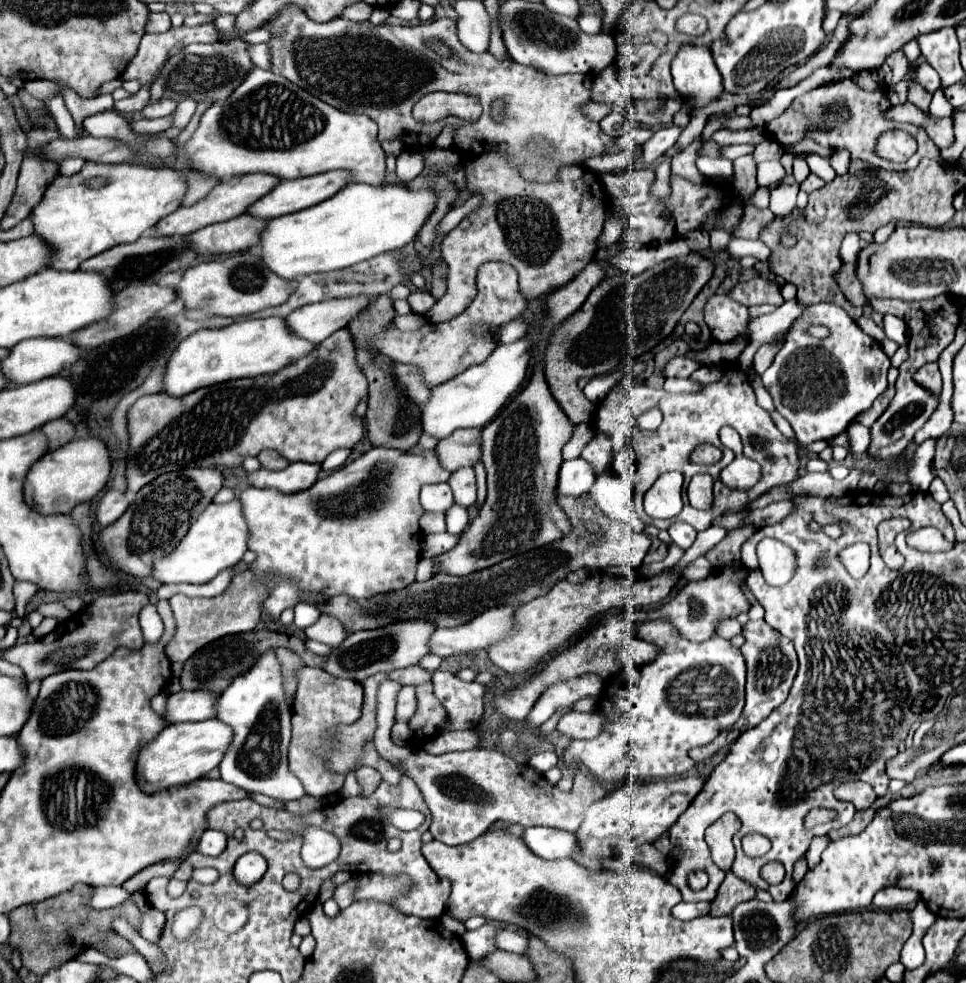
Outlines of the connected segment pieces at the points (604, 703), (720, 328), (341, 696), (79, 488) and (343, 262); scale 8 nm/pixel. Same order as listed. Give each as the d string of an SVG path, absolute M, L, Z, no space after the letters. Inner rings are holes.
M648 620L636 626L636 638L654 644L660 652L658 656L640 668L638 682L626 688L622 698L606 698L602 694L596 712L604 716L604 730L592 740L572 740L564 750L562 758L566 764L582 762L598 780L606 784L620 786L628 780L668 780L676 778L690 768L694 768L688 750L694 746L710 744L720 732L736 724L744 708L744 682L746 682L746 662L740 648L732 646L730 640L720 636L708 642L688 642L680 638L672 624L664 620Z
M714 294L704 306L704 320L718 342L732 342L746 334L748 310L728 294Z
M300 666L296 670L298 690L294 698L294 716L292 716L292 742L288 750L288 766L294 776L298 776L306 792L314 798L340 792L344 784L342 774L332 774L324 768L324 762L318 758L318 748L324 746L324 736L328 728L336 724L352 724L360 718L362 708L362 686L352 680L342 680L326 674L322 668Z
M94 438L72 440L58 450L46 452L26 474L24 500L38 514L70 514L74 506L90 502L104 486L110 474L110 456L106 446Z
M352 184L336 192L332 198L294 212L286 214L274 220L268 220L266 228L260 232L260 242L250 248L256 256L262 258L264 266L268 266L274 274L278 274L284 280L294 280L298 276L314 274L314 272L328 272L328 270L342 270L348 266L354 266L358 262L364 262L372 256L398 250L412 242L422 228L424 220L432 212L436 198L434 192L430 190L420 190L420 192L410 192L404 186L368 186L368 184Z

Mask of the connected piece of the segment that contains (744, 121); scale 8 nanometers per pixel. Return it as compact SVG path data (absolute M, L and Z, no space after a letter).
M733 114L732 116L714 119L705 125L701 134L701 143L711 140L713 133L720 129L740 130L752 127L754 125L752 125L752 121L748 116Z

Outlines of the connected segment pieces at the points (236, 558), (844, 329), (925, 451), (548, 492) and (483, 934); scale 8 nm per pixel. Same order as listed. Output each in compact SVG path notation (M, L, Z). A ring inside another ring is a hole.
M232 500L228 504L210 504L200 518L190 526L188 534L178 542L176 550L172 554L166 554L164 558L156 558L152 564L152 578L160 584L170 582L190 582L190 584L204 584L210 582L218 572L224 568L230 568L238 564L248 550L246 546L248 538L248 526L244 522L240 502Z
M816 304L808 306L790 326L786 344L776 354L772 366L762 374L764 388L772 394L776 410L790 422L800 442L810 444L814 440L832 440L834 436L842 434L852 420L868 410L874 400L886 390L886 374L890 368L890 358L884 354L880 342L870 338L862 332L862 328L840 308L832 304ZM810 326L826 326L830 336L818 340L808 334Z
M928 438L924 440L912 460L910 460L910 466L908 466L908 478L910 478L910 486L912 490L928 490L930 482L934 480L934 474L930 472L930 460L934 458L934 452L936 452L936 440L938 438Z
M534 366L528 384L482 430L482 462L488 474L488 496L458 544L436 558L438 572L468 576L506 558L560 540L570 532L566 514L556 504L556 480L562 446L572 438L574 424L564 418L548 390L542 366Z
M484 924L482 928L478 928L474 932L466 932L462 936L462 942L464 942L464 948L466 948L470 960L482 960L488 954L496 952L498 950L498 946L496 946L496 934L500 930L502 928L498 928L498 926Z

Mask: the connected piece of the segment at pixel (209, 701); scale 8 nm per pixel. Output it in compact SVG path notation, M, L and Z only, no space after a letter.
M180 690L176 694L170 694L166 700L166 710L162 714L162 720L166 724L178 724L178 722L198 722L214 718L214 704L216 698L212 692L186 692Z

